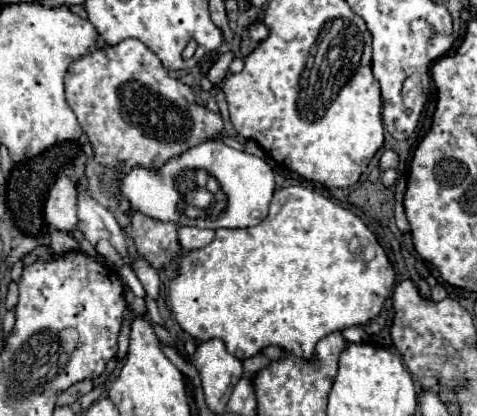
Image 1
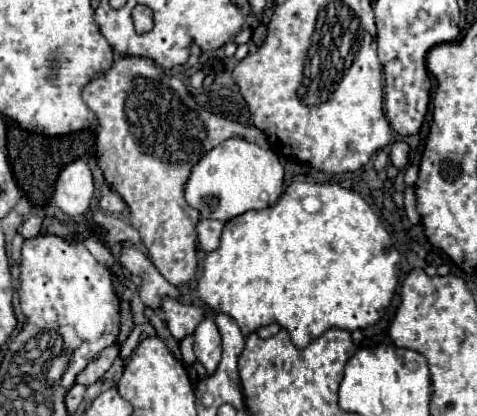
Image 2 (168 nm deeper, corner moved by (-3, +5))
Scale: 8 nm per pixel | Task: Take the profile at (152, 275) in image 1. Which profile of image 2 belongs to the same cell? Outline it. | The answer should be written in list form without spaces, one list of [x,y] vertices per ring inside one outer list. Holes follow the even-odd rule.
[[[162,297],[162,311],[166,317],[166,325],[176,341],[184,339],[186,335],[192,335],[198,323],[204,319],[204,309],[180,305],[172,297]]]

